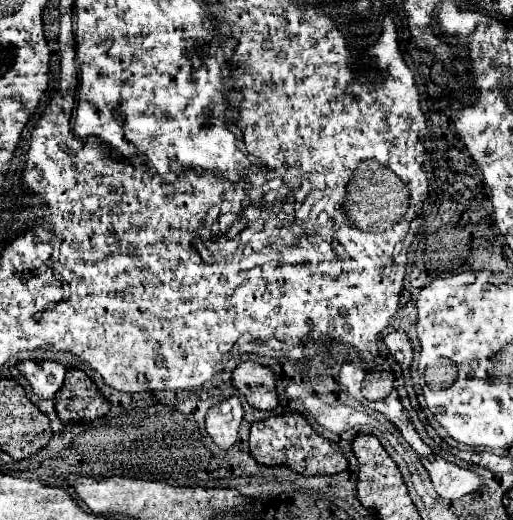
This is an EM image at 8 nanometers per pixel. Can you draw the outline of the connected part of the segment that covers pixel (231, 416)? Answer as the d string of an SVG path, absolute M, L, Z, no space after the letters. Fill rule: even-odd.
M231 396L223 402L217 402L207 412L207 432L211 434L213 442L229 450L239 436L239 426L243 420L243 408L237 396Z

